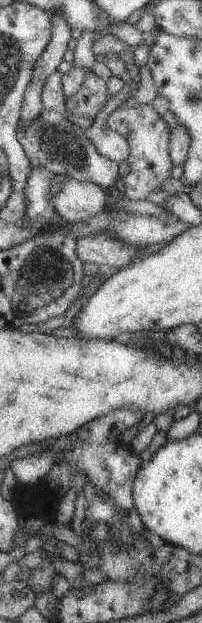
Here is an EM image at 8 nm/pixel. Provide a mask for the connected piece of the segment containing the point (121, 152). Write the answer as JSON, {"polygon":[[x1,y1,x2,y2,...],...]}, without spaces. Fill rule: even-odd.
{"polygon":[[125,83,121,92,109,97,94,117,90,128,85,130,86,137,95,145,97,152,118,165,128,159,129,143,116,130,109,128,107,121,108,116,131,96,132,85,134,83]]}

